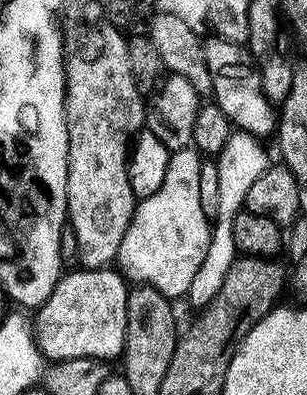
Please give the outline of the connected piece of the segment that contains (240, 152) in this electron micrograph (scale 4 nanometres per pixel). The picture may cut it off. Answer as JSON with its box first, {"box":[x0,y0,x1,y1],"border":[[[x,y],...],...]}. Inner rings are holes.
{"box":[188,134,272,310],"border":[[[232,134],[224,146],[224,150],[217,157],[216,166],[219,175],[219,189],[217,191],[218,214],[214,220],[214,229],[211,245],[206,254],[206,260],[200,267],[200,271],[192,282],[188,301],[201,310],[212,302],[214,296],[220,292],[224,285],[224,280],[228,276],[232,266],[239,257],[238,247],[235,245],[232,229],[235,219],[245,209],[248,192],[252,190],[252,185],[258,178],[272,166],[263,144],[257,137],[245,134]]]}

